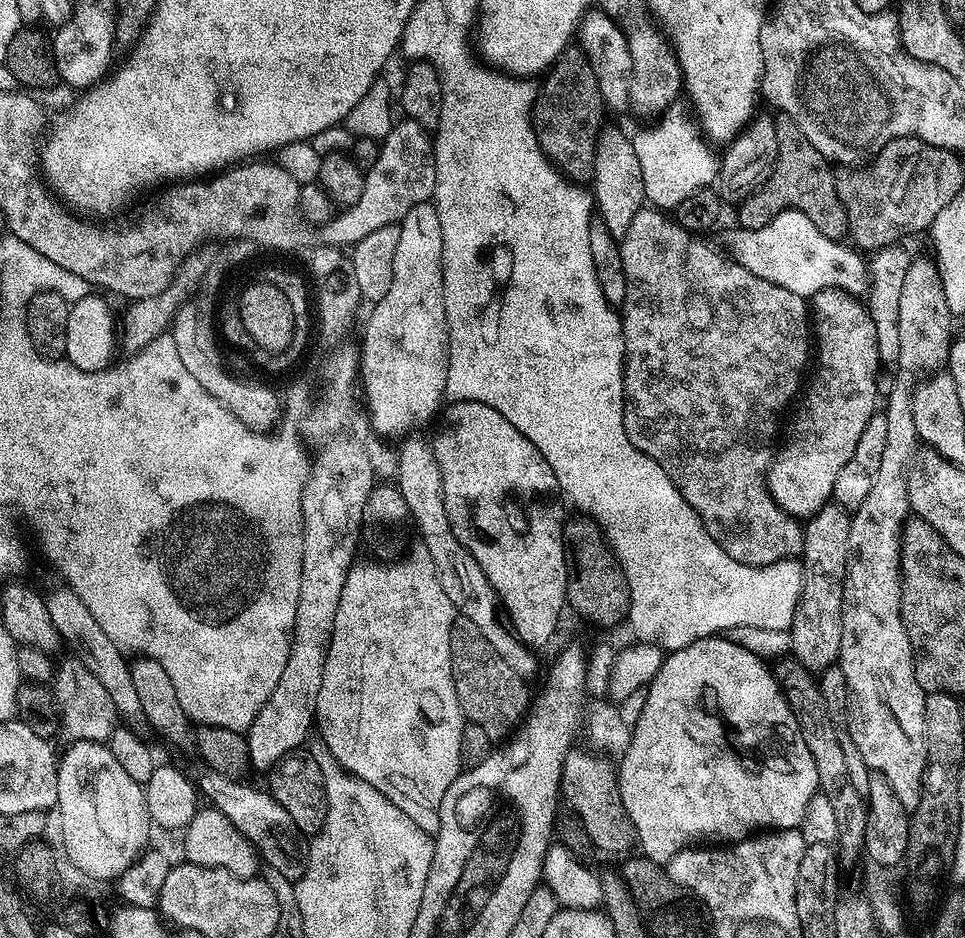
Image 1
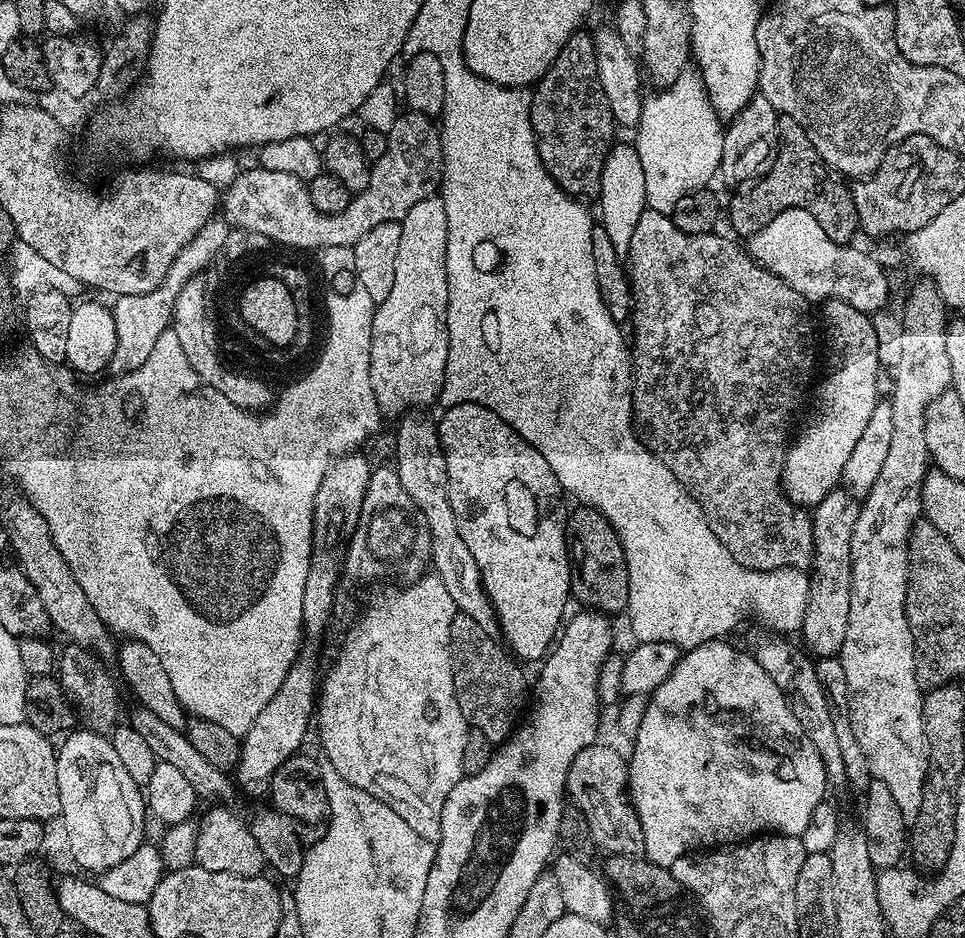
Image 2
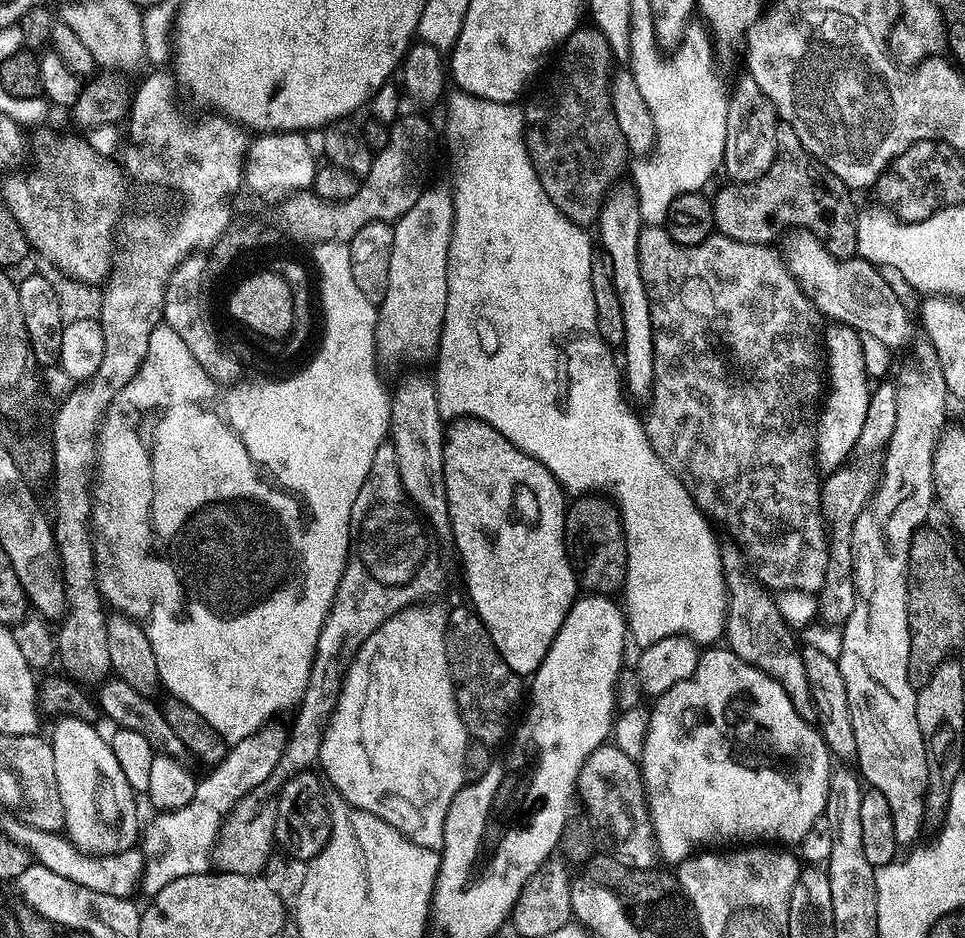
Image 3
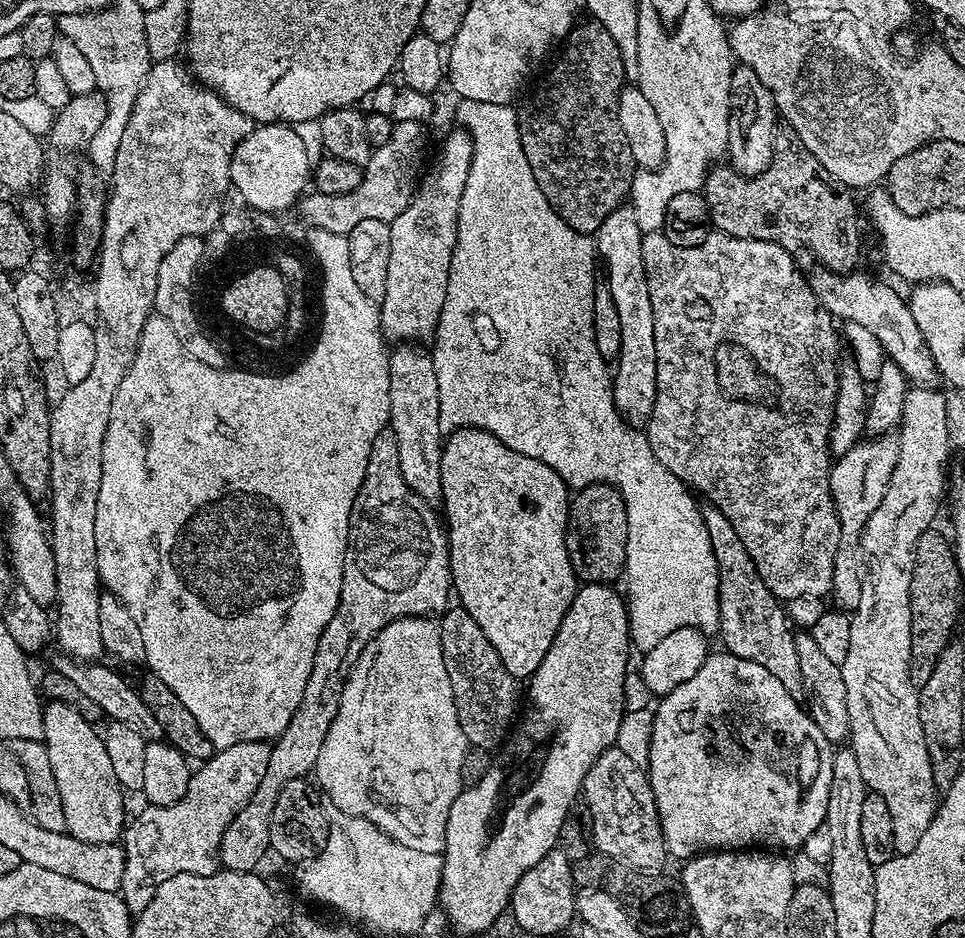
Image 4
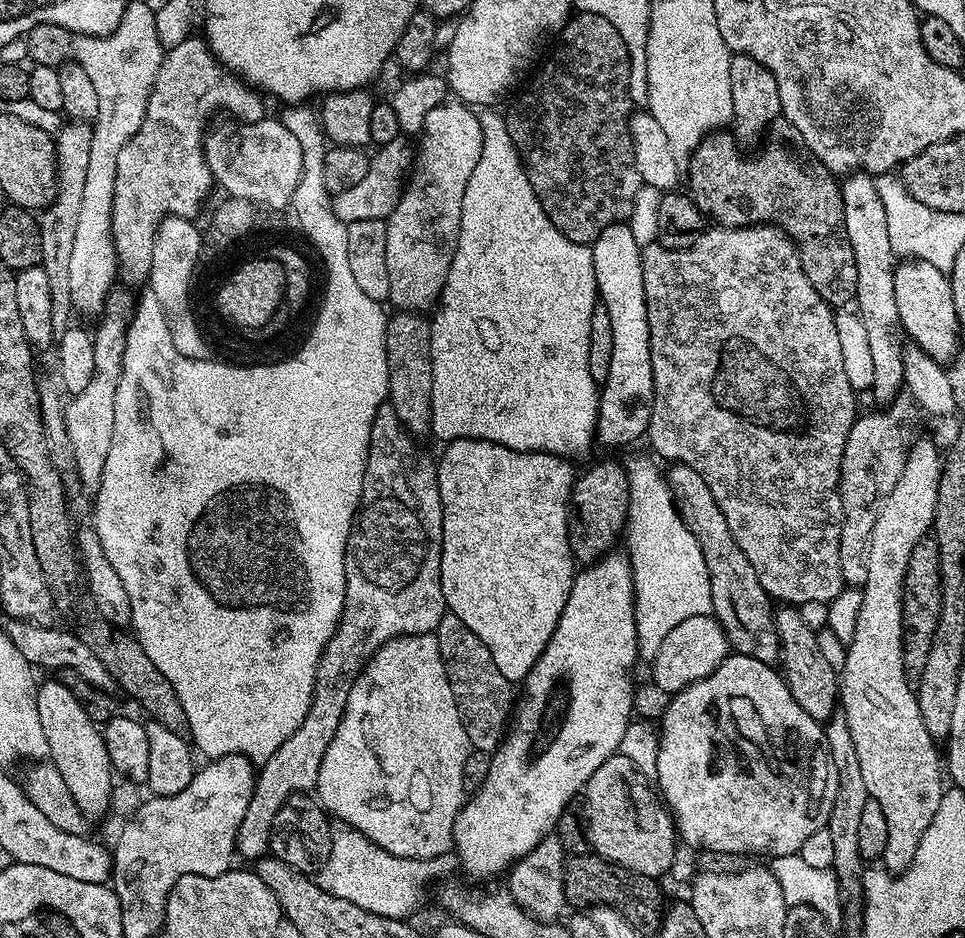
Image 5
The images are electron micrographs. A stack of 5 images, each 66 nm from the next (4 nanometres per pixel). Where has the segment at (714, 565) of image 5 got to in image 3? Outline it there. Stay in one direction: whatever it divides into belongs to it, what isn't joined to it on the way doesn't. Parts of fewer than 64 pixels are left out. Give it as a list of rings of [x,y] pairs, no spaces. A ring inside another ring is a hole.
[[[721,543],[720,557],[724,566],[724,584],[728,590],[727,647],[750,666],[774,678],[774,682],[778,682],[778,686],[786,690],[786,698],[794,702],[794,710],[798,710],[803,720],[815,721],[816,703],[810,694],[801,645],[796,645],[796,640],[792,637],[795,636],[793,629],[785,624],[773,595],[746,567],[746,561],[735,544]]]

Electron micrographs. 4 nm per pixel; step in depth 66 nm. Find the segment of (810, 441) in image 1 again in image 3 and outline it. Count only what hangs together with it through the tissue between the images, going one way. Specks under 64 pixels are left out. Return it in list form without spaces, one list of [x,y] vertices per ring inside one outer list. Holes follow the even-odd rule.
[[[845,326],[833,328],[836,329],[829,336],[827,333],[826,336],[826,395],[823,397],[822,407],[819,409],[818,419],[814,424],[814,460],[818,468],[818,463],[820,463],[821,469],[819,468],[819,471],[824,474],[845,467],[849,463],[848,455],[853,455],[856,452],[858,434],[862,431],[866,419],[866,406],[870,406],[873,389],[868,371],[864,365],[866,348],[865,345],[860,345],[860,340],[862,341],[861,333]]]

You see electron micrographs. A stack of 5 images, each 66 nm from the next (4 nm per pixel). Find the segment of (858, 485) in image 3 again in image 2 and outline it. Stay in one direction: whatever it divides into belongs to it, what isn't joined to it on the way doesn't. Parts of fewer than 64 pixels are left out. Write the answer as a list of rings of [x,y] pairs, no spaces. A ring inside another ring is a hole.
[[[834,490],[826,494],[826,498],[822,498],[822,502],[818,502],[810,512],[814,550],[808,577],[806,614],[800,626],[799,635],[804,636],[803,647],[816,658],[836,656],[846,638],[852,585],[850,538],[854,534],[854,522],[858,522],[859,513],[860,504],[857,497],[843,490]]]

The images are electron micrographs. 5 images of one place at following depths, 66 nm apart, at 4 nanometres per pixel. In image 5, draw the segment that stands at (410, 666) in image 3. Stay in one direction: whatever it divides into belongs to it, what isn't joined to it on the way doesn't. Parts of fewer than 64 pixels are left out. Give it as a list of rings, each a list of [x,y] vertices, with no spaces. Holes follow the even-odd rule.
[[[435,635],[427,636],[396,636],[388,640],[368,659],[359,678],[352,683],[352,689],[346,700],[346,710],[342,722],[338,722],[338,730],[334,738],[330,738],[330,746],[326,746],[326,754],[322,758],[322,766],[318,770],[315,795],[321,808],[329,817],[357,828],[363,836],[370,838],[378,847],[394,854],[410,858],[411,860],[434,860],[443,856],[453,847],[452,835],[454,822],[458,818],[460,809],[466,803],[466,793],[462,786],[462,762],[466,762],[470,745],[466,738],[466,730],[462,726],[462,718],[458,714],[458,706],[454,698],[454,690],[450,690],[450,678],[446,678],[446,666],[442,654],[438,650]]]

